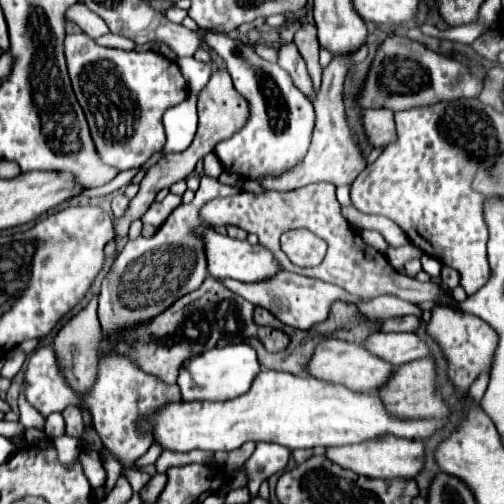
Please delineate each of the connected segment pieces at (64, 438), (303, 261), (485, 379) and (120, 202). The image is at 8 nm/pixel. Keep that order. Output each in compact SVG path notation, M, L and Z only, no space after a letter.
M61 435L57 439L53 439L55 445L57 445L57 451L59 451L59 459L61 463L73 463L79 455L79 447L81 447L81 441L75 439L75 437L69 437L69 435Z
M297 229L281 237L281 249L297 267L317 267L325 259L327 245L317 235Z
M483 371L475 381L473 381L473 385L471 385L471 395L479 401L481 397L483 397L483 393L485 393L485 389L487 389L487 383L489 383L489 371Z
M117 193L117 195L113 197L113 201L111 201L113 215L115 215L115 217L121 217L121 215L123 215L123 211L127 209L127 203L129 203L129 199L127 199L123 193Z

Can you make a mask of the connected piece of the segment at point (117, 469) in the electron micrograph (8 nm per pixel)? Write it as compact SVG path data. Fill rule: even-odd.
M103 449L101 461L103 461L103 467L107 471L107 483L105 483L105 495L103 495L103 497L107 497L111 493L111 489L115 489L117 477L121 477L121 463L117 459L113 459L113 455L109 455L107 449Z

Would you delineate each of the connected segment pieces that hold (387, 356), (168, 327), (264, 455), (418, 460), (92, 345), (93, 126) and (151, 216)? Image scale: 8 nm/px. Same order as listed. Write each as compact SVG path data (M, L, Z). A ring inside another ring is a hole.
M373 333L365 341L365 349L385 361L391 361L395 367L405 365L407 361L417 361L431 355L427 343L415 333Z
M207 277L197 291L175 301L165 313L161 313L147 325L129 331L125 339L119 341L119 351L135 357L141 369L157 375L165 383L177 381L177 373L185 359L209 351L217 345L219 339L225 337L257 337L267 351L283 351L289 345L289 335L275 331L273 327L259 327L253 321L253 311L253 303L237 297L219 279Z
M257 443L255 453L243 465L243 470L249 473L249 493L251 499L257 497L261 481L269 479L273 473L283 471L287 467L291 451L277 443Z
M383 437L381 441L363 441L355 445L345 445L345 447L331 447L327 449L327 457L341 465L343 469L361 473L365 477L373 479L415 479L423 469L425 469L425 449L423 441L407 441L399 437Z
M93 295L93 299L89 301L89 305L83 311L79 311L77 315L73 315L59 329L59 333L53 339L53 347L55 347L55 353L57 353L57 357L61 361L61 369L63 369L65 377L69 379L69 383L75 389L79 389L79 391L89 389L93 385L93 381L95 381L101 339L103 339L103 331L101 331L99 319L97 319L97 295Z
M85 33L67 35L65 57L75 97L87 117L87 125L105 165L125 171L139 167L161 151L165 131L161 117L169 107L179 105L189 95L187 83L177 63L155 51L125 51L97 45Z
M169 193L161 203L153 203L149 207L149 211L141 217L141 221L147 225L155 225L155 227L161 227L165 223L165 219L173 213L173 209L177 209L181 205L181 197L179 195L173 195Z

